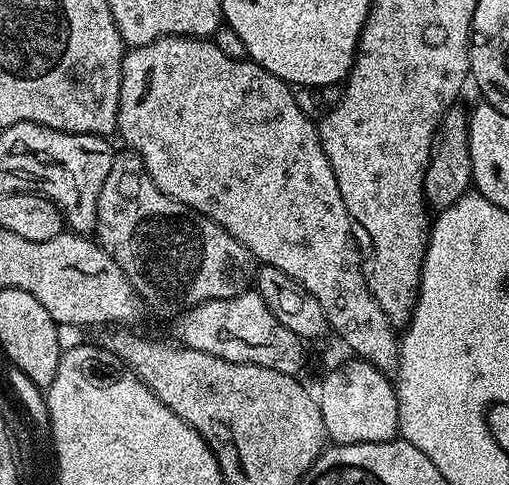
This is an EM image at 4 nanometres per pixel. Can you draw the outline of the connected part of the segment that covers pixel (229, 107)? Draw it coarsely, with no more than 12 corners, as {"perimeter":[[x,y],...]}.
{"perimeter":[[208,38],[122,62],[154,186],[294,278],[349,353],[400,340],[317,125]]}

